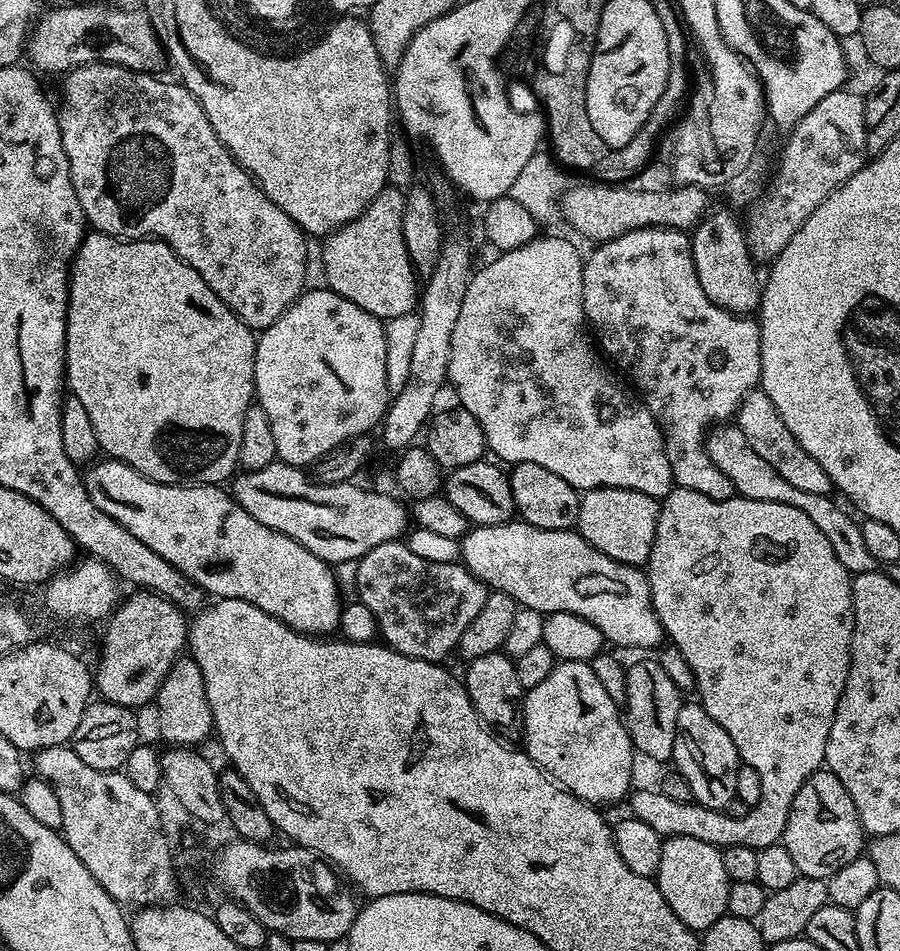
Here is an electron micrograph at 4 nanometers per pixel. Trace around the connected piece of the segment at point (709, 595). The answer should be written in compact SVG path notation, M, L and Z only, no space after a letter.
M673 487L667 496L659 501L660 513L658 514L658 526L654 530L654 546L650 550L650 558L646 565L646 575L652 605L656 611L658 622L664 627L664 635L670 641L671 647L682 650L682 658L694 672L696 679L695 695L698 702L730 734L730 738L737 746L744 744L760 744L760 761L758 767L762 778L762 798L758 803L749 807L748 813L742 818L730 818L727 811L718 808L704 808L695 802L683 804L674 802L674 798L666 798L659 790L652 792L648 788L637 787L631 793L631 815L637 816L646 826L658 830L658 834L665 838L670 836L685 836L686 838L698 838L698 842L706 842L718 849L726 849L730 846L750 846L754 849L762 849L771 844L783 841L786 818L790 812L790 806L794 802L794 794L815 772L821 771L826 754L826 742L830 734L830 726L834 722L834 714L838 710L840 695L844 689L844 683L850 670L850 658L852 657L852 576L838 562L838 554L834 554L834 546L826 542L826 534L806 518L802 510L794 506L786 506L782 502L758 502L745 496L733 495L728 500L715 500L706 498L706 494L698 494L698 490L686 490L685 488Z

